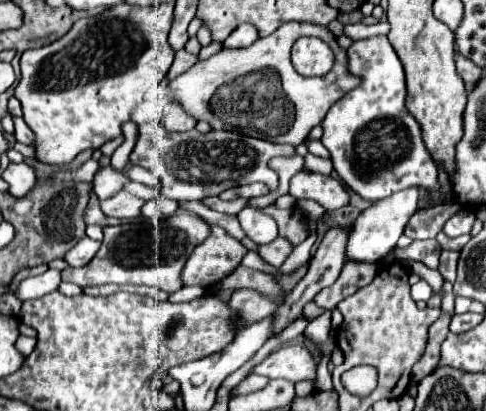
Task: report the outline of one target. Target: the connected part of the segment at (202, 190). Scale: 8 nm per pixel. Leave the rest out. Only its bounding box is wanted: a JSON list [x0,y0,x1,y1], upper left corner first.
[129,123,295,201]

